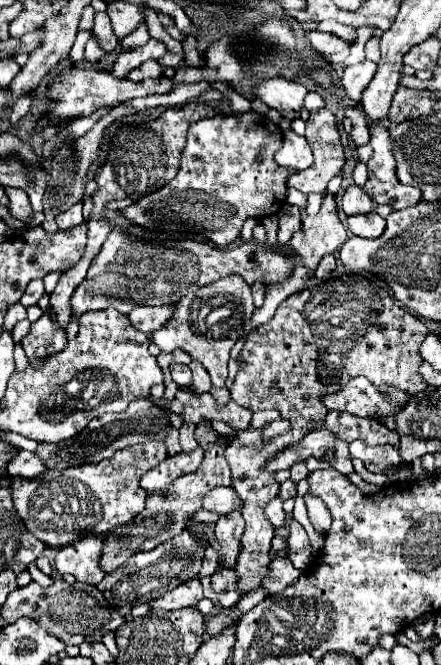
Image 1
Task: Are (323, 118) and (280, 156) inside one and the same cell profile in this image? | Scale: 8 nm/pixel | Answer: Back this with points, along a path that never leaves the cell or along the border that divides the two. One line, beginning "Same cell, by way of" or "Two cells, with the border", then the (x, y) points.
Two cells, with the border (295, 172), (309, 169), (315, 162), (311, 146), (304, 136)

